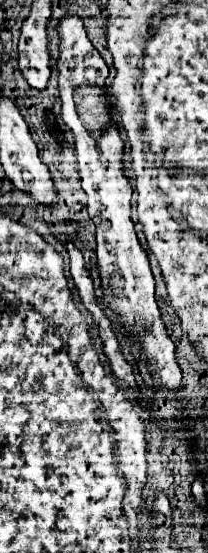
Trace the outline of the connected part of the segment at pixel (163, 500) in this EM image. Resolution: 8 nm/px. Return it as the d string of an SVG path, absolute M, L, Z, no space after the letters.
M158 490L158 492L156 492L156 498L154 498L154 504L152 504L152 510L154 510L154 512L164 514L166 518L170 518L170 506L168 506L168 498L166 498L166 494L164 494L162 490Z

